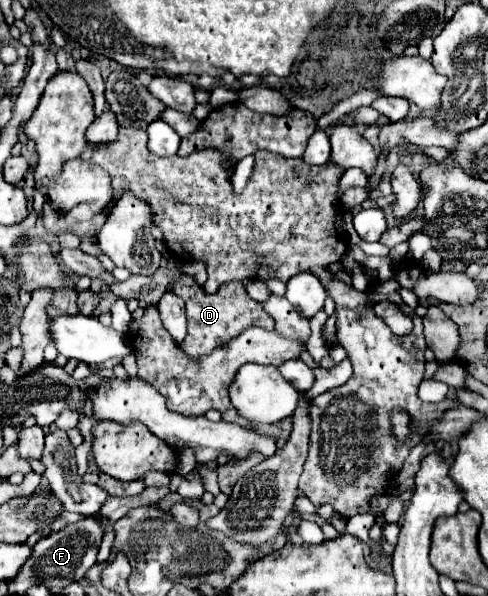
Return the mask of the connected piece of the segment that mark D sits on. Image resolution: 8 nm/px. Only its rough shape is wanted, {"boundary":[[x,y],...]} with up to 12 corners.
{"boundary":[[183,274],[173,286],[187,306],[179,350],[201,358],[273,318],[241,282],[207,294]]}

